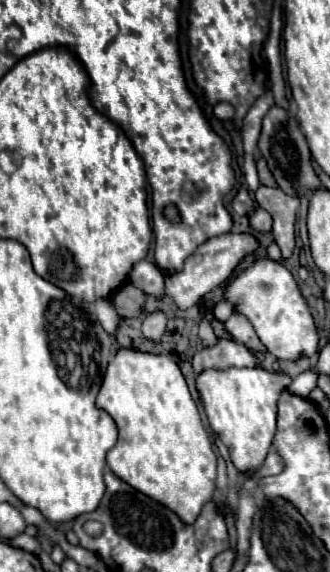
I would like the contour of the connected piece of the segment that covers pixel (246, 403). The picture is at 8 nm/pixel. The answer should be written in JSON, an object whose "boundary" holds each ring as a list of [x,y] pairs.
{"boundary":[[[231,367],[225,371],[207,369],[197,377],[197,389],[201,393],[209,425],[229,449],[231,461],[239,473],[247,473],[263,465],[277,429],[277,401],[289,383],[289,375],[265,371],[261,367]]]}

